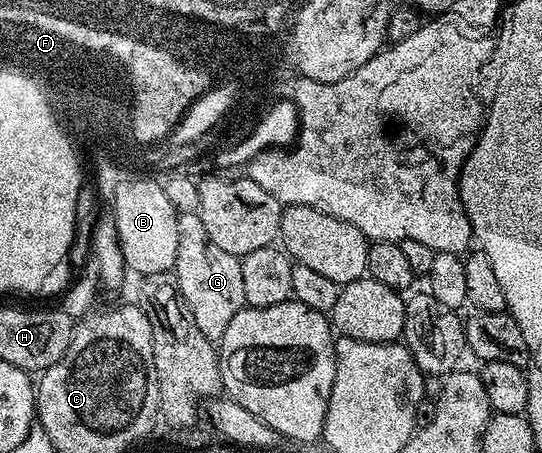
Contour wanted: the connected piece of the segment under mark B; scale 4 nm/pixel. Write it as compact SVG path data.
M140 181L118 187L114 204L117 239L125 266L133 273L167 273L175 270L178 255L178 214L166 199L160 183Z

